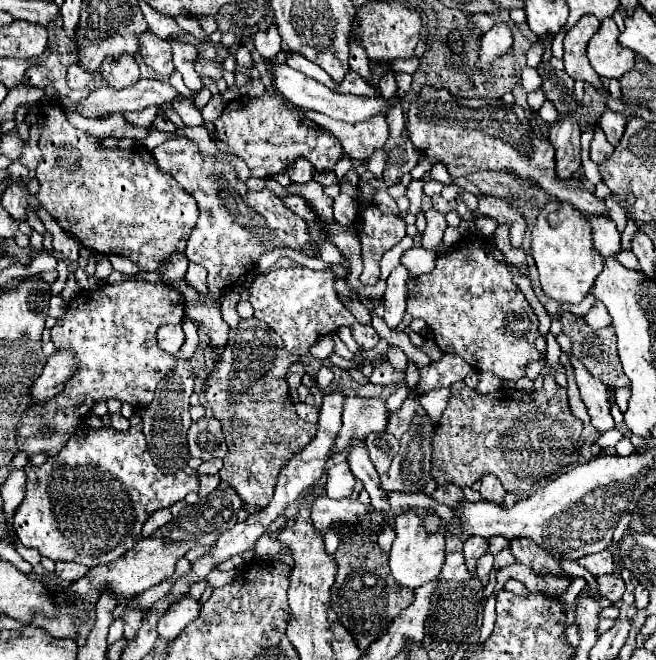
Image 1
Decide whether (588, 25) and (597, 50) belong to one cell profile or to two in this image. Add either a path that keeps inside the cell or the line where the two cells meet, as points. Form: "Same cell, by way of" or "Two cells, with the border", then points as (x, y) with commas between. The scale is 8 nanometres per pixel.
Two cells, with the border (601, 21), (599, 30), (589, 40), (586, 55), (592, 69), (604, 81)

